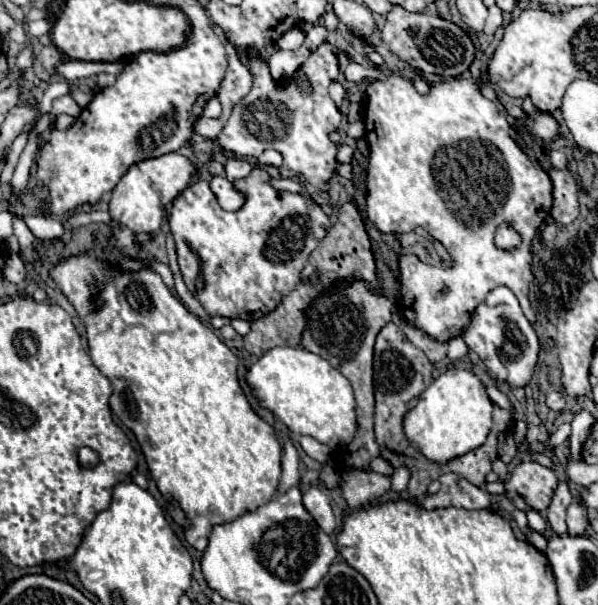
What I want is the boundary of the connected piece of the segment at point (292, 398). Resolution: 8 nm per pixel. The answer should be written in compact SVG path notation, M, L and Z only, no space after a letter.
M275 347L247 371L247 383L259 395L261 405L273 411L289 431L315 437L331 449L345 449L353 441L357 433L353 387L323 357L303 347Z

